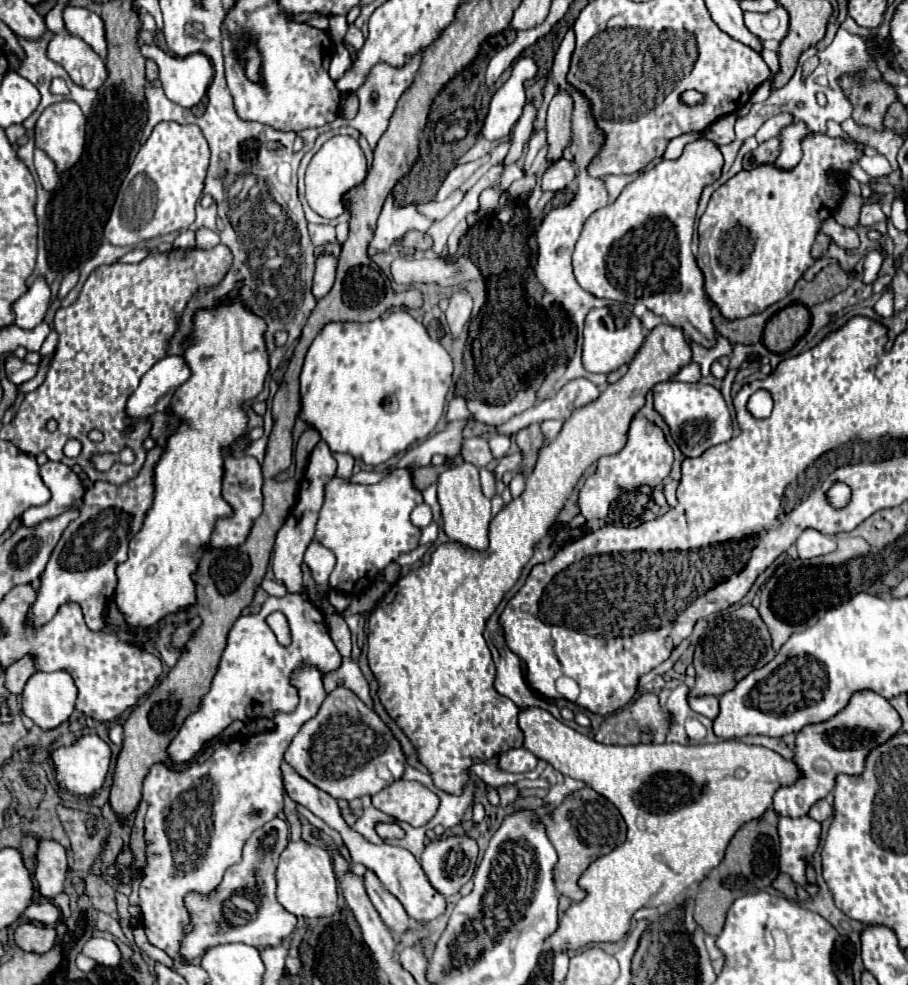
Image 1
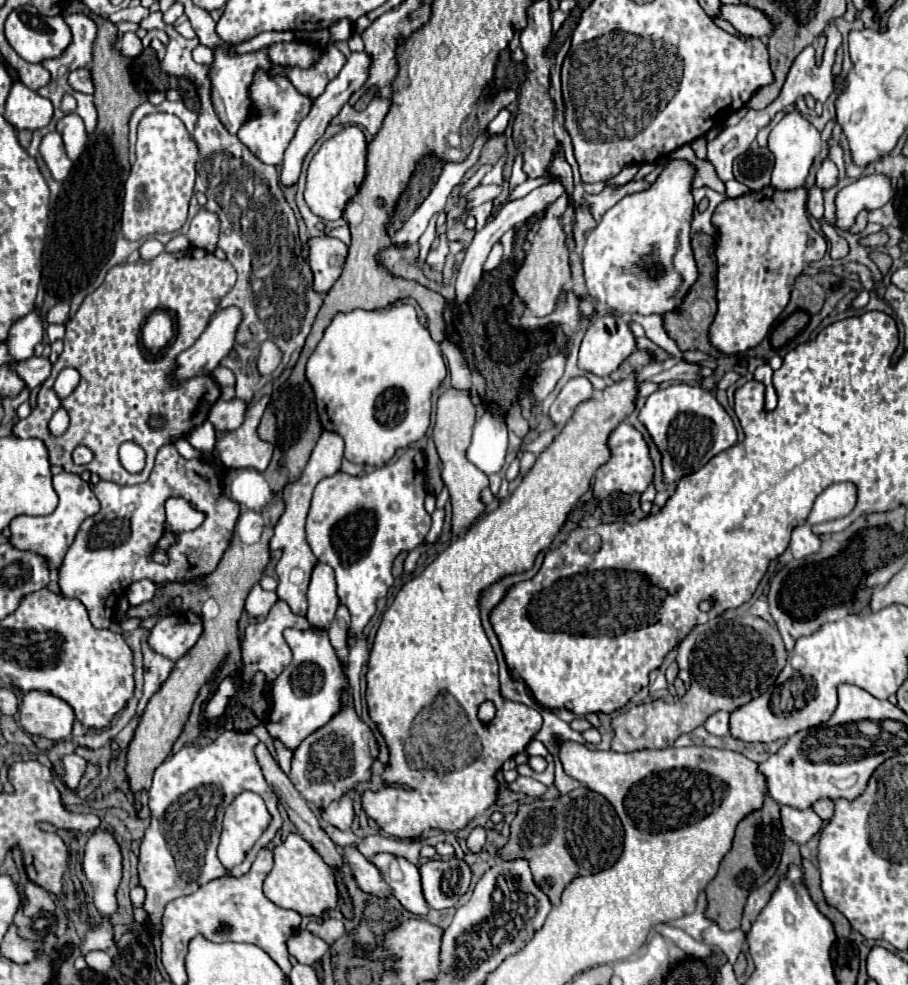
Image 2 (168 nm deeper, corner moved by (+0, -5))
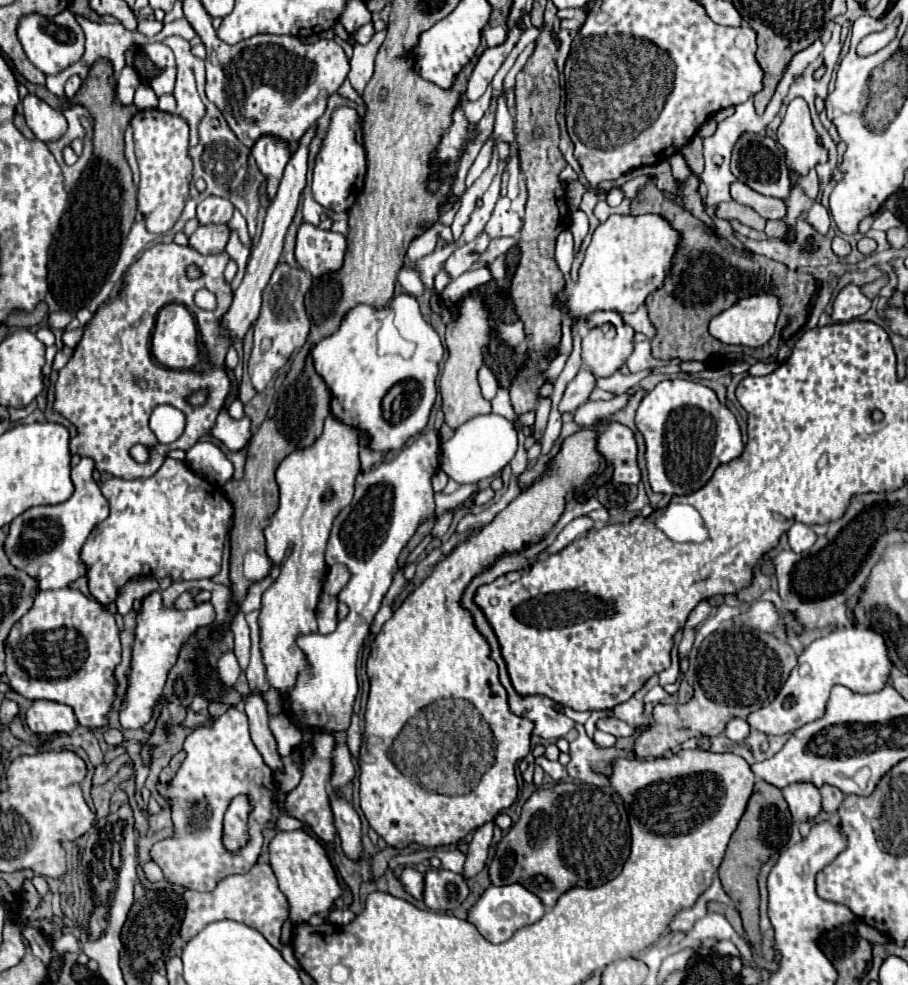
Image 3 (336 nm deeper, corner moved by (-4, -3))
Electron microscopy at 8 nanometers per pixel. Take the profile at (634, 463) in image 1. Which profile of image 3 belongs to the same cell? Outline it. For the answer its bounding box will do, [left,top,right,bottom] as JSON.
[597,422,641,484]

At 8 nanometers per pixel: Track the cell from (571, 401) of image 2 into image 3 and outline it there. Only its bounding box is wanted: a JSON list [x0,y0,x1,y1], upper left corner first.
[559,366,595,412]

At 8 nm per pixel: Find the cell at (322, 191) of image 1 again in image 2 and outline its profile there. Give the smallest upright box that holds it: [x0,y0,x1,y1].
[305,126,367,222]

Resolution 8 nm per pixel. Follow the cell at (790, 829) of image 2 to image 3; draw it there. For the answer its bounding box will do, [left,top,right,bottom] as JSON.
[783,784,821,822]

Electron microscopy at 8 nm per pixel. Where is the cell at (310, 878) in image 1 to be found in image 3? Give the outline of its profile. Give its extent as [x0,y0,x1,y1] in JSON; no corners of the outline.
[269,830,341,924]

